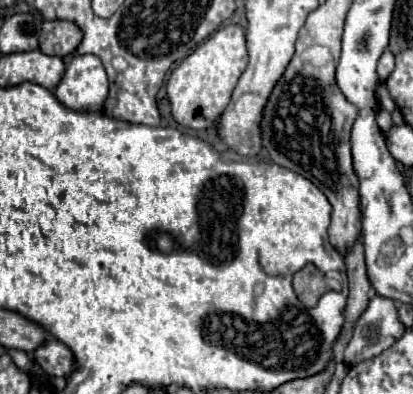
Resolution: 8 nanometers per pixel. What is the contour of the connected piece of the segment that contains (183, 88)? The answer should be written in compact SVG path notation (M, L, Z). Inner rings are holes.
M227 24L203 40L169 76L167 98L171 102L171 114L177 124L191 130L211 128L231 100L231 92L237 86L239 76L245 70L247 46L245 30L237 24Z

